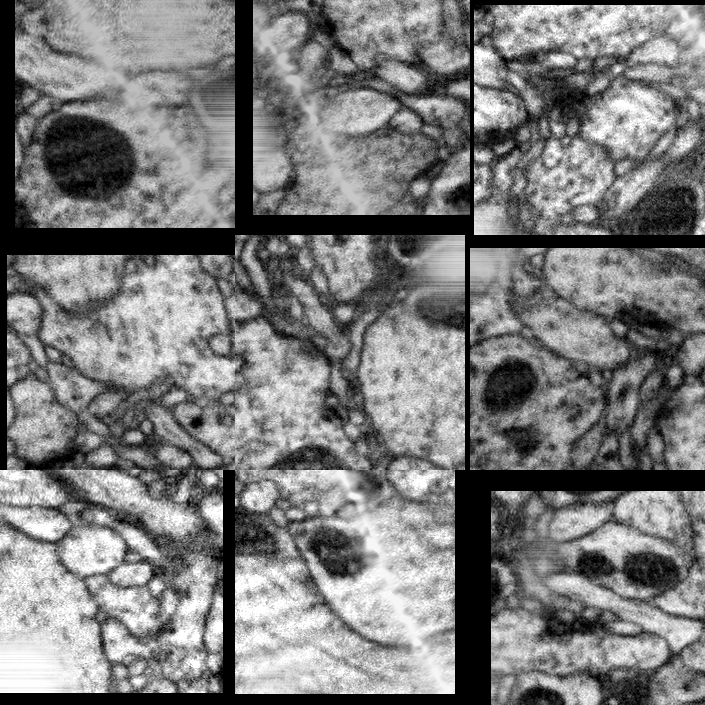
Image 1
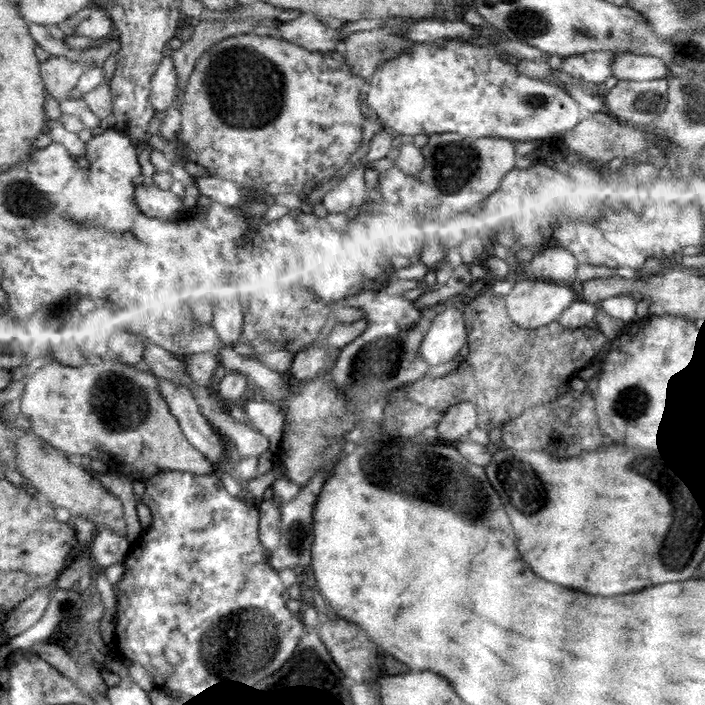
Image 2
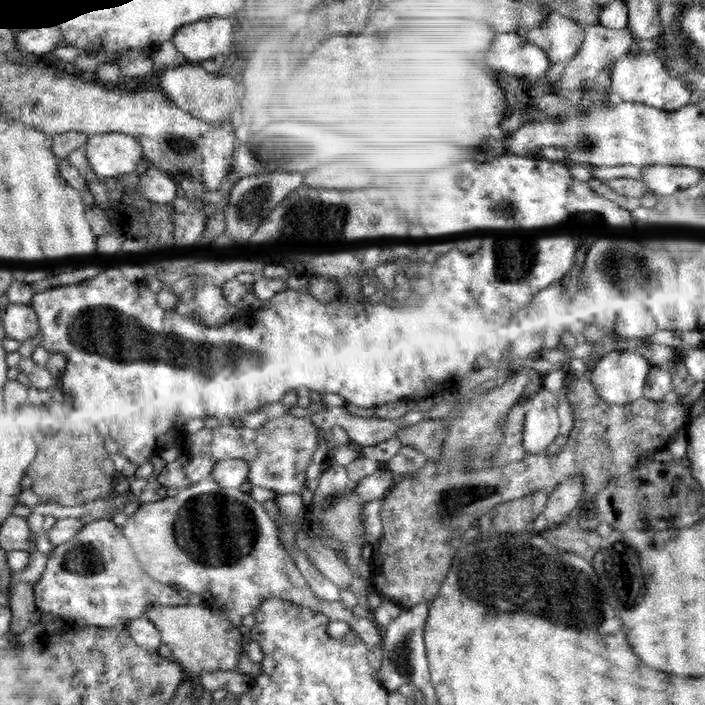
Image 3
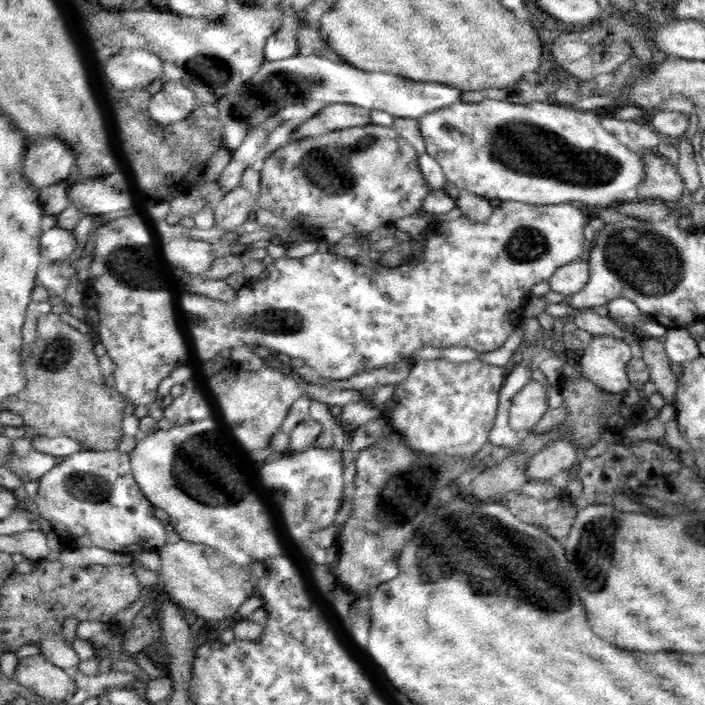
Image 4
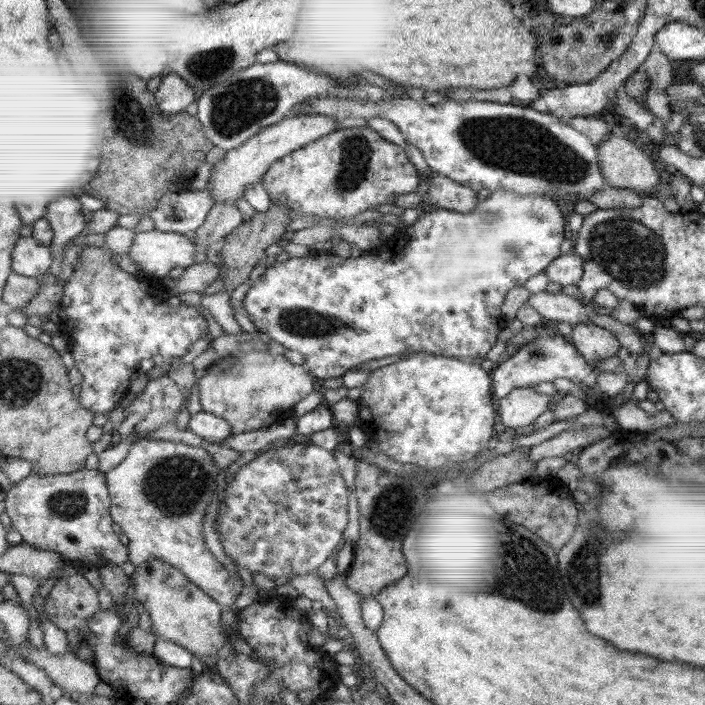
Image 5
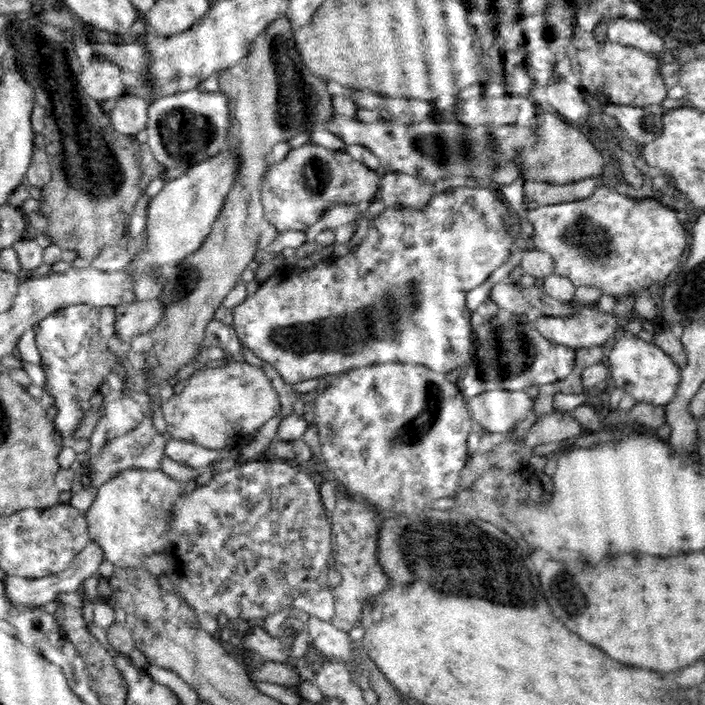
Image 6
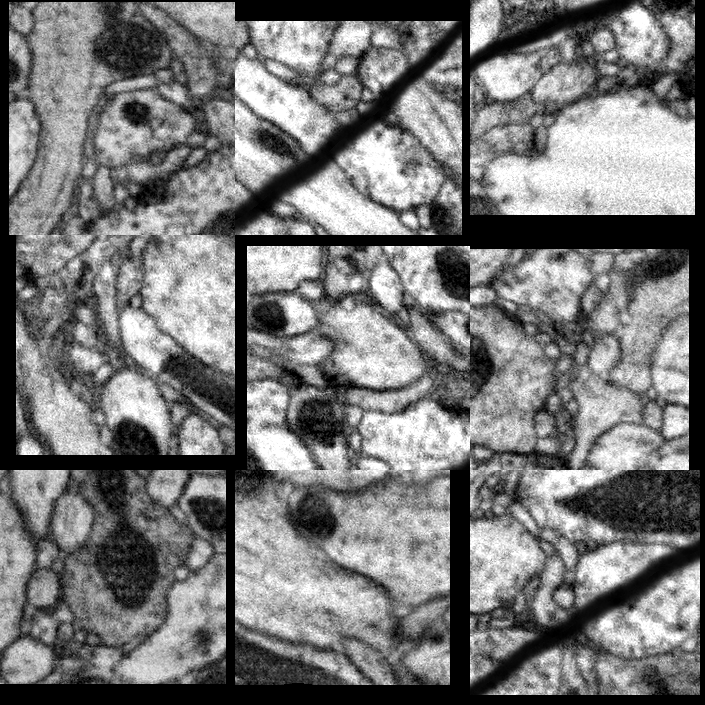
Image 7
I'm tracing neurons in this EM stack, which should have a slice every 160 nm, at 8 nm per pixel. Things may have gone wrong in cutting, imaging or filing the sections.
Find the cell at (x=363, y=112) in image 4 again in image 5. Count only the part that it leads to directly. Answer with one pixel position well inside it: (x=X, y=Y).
(x=246, y=166)

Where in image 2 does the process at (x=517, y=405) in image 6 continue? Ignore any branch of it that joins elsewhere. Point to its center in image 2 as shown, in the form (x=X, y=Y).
(x=447, y=336)

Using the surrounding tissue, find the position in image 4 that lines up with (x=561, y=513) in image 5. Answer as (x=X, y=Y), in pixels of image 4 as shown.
(x=570, y=514)

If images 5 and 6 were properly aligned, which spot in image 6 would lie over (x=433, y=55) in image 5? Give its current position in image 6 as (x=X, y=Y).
(x=378, y=65)

